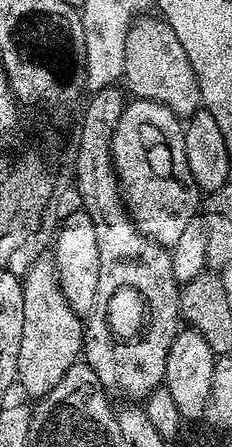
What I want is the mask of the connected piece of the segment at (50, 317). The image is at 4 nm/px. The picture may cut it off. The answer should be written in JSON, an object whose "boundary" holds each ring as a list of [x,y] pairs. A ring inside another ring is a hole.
{"boundary":[[[55,258],[40,259],[28,271],[28,276],[23,276],[24,292],[22,293],[22,349],[18,349],[18,387],[28,395],[43,397],[66,377],[66,369],[70,369],[81,358],[84,349],[85,320],[70,309],[66,297],[60,288],[60,278],[56,272]]]}

